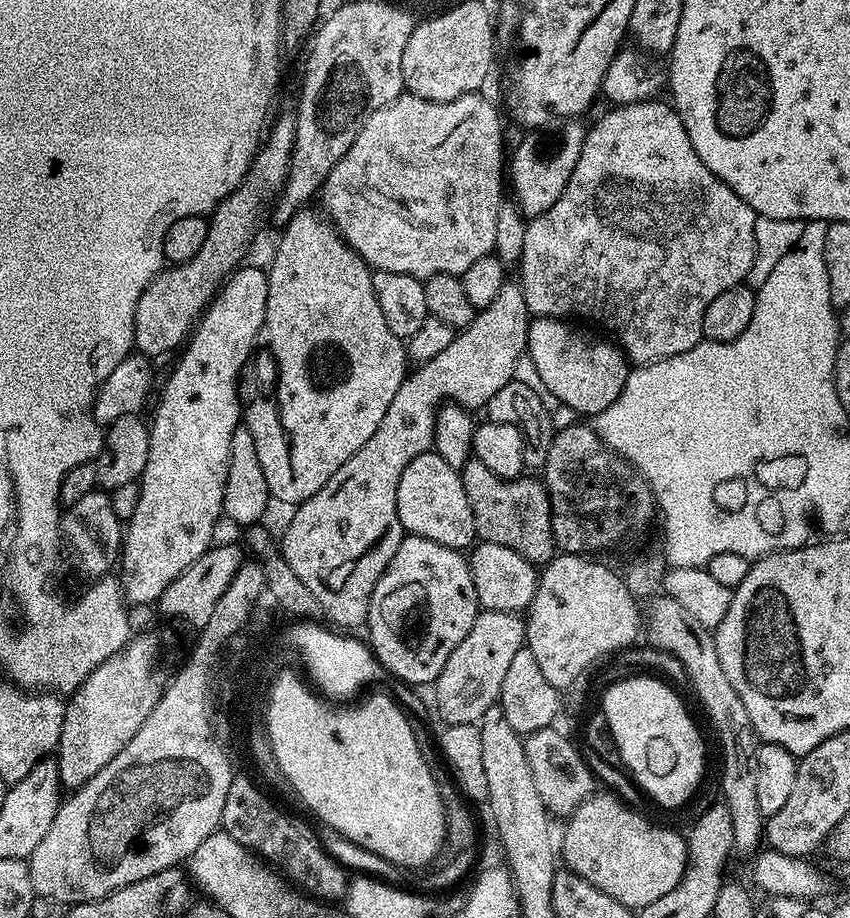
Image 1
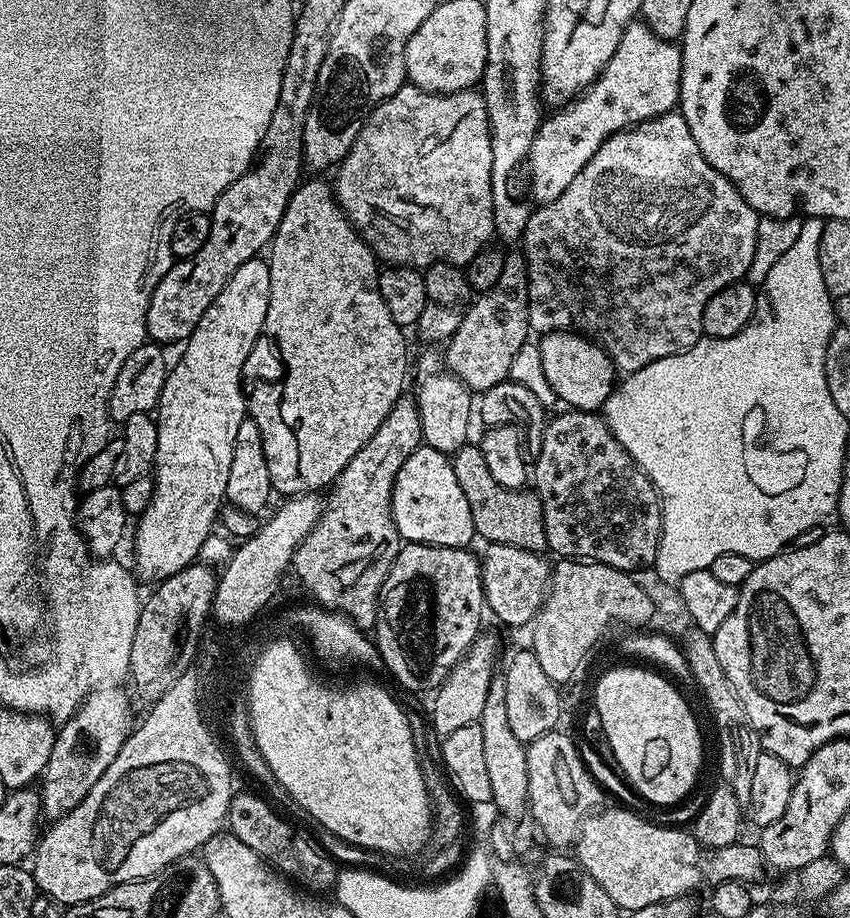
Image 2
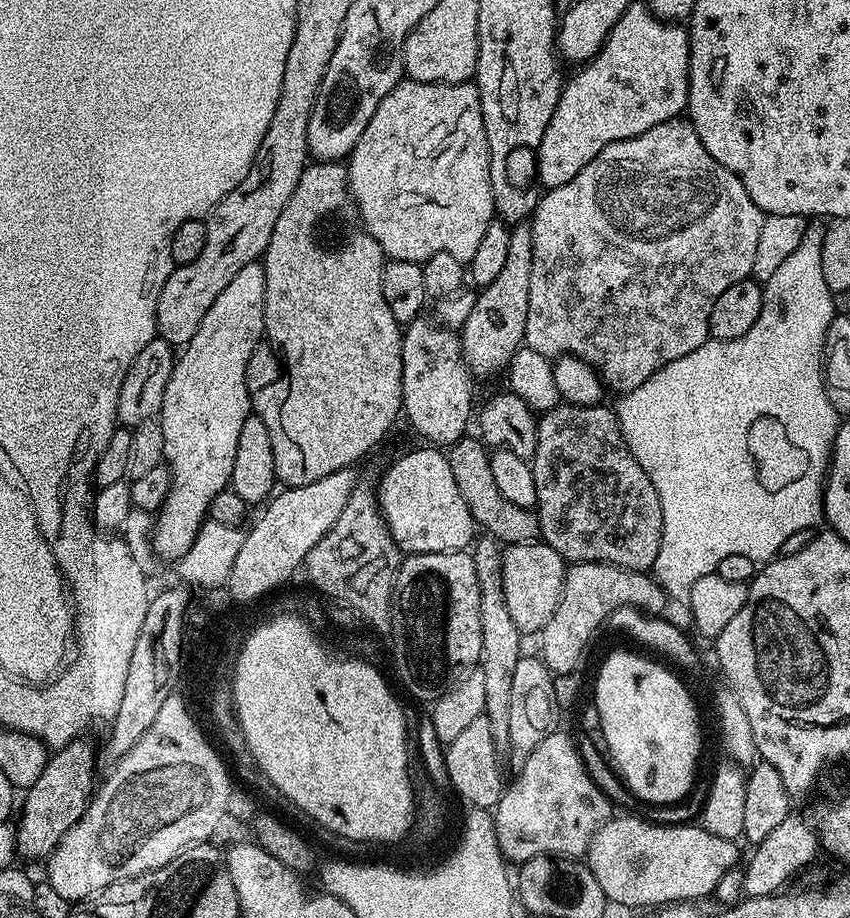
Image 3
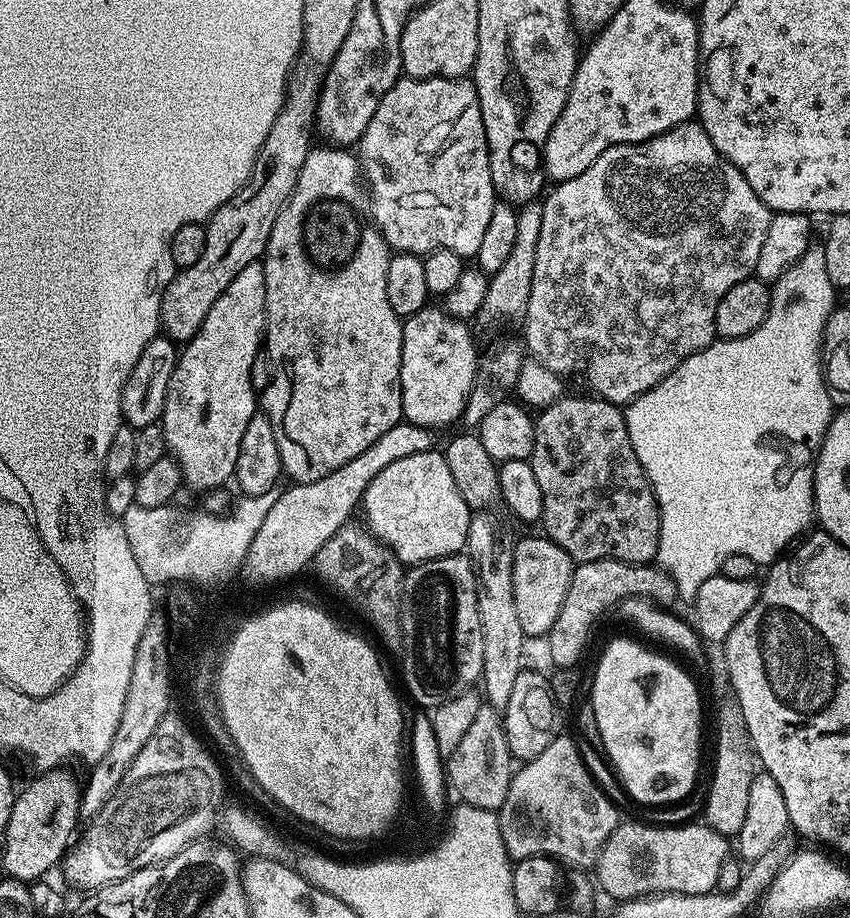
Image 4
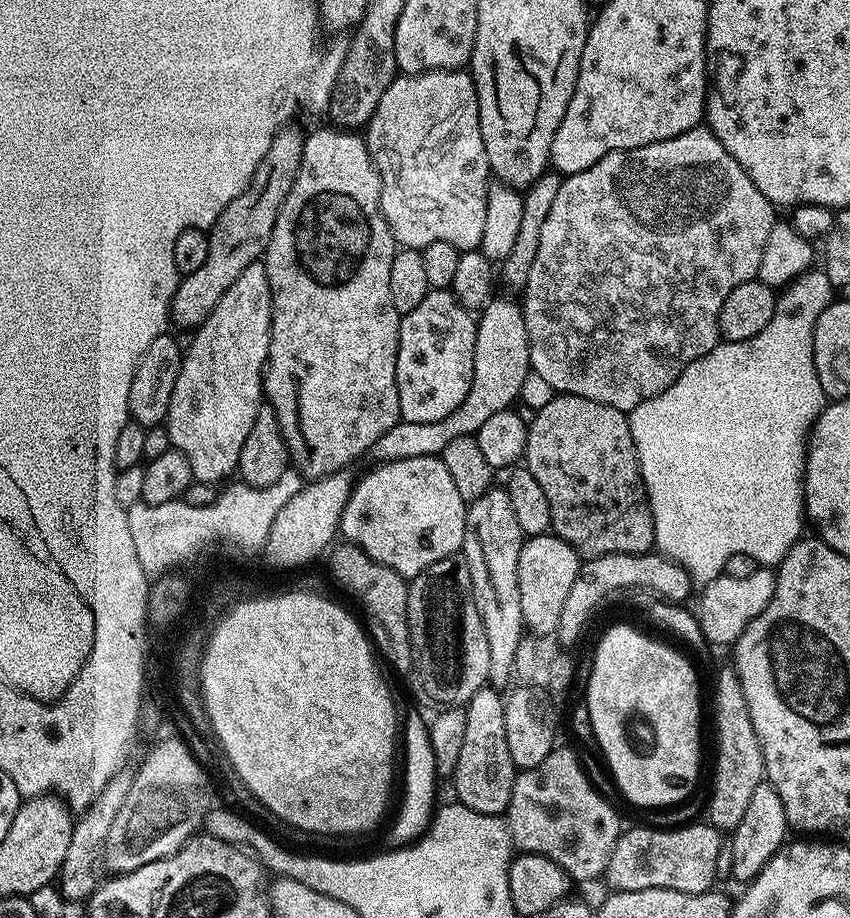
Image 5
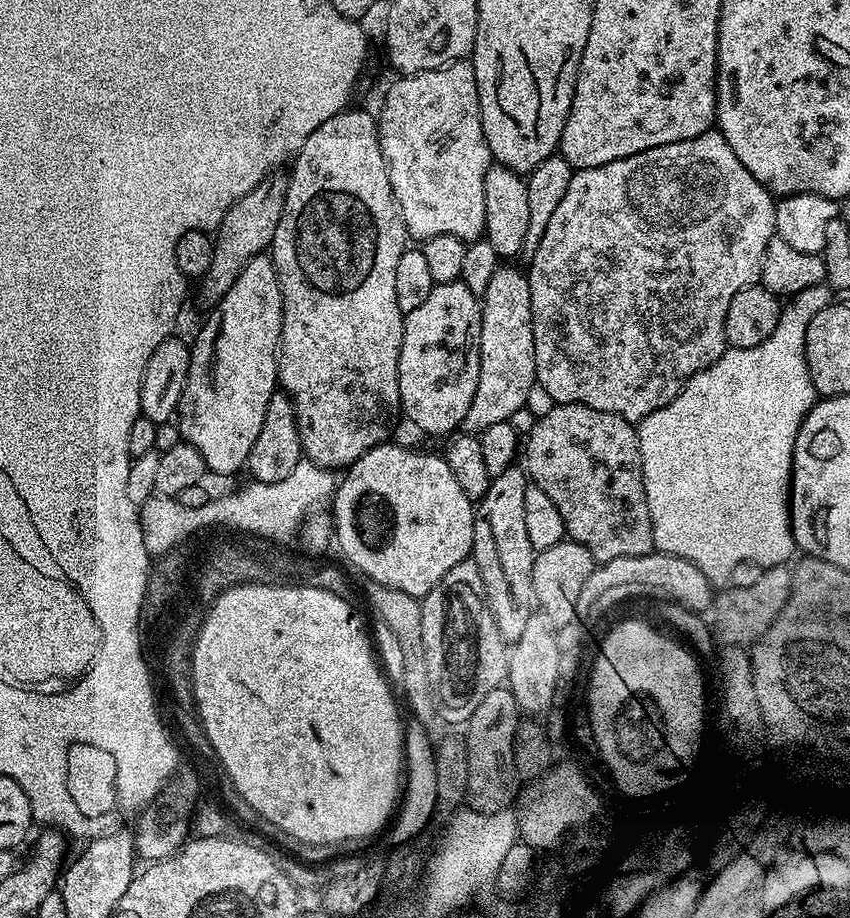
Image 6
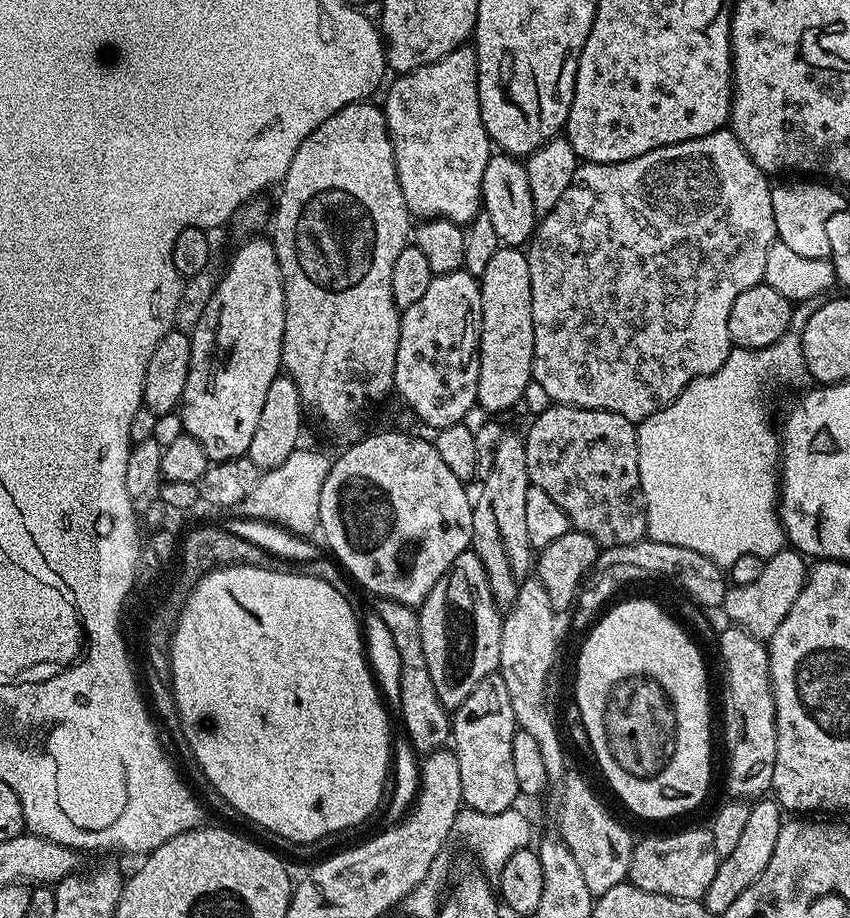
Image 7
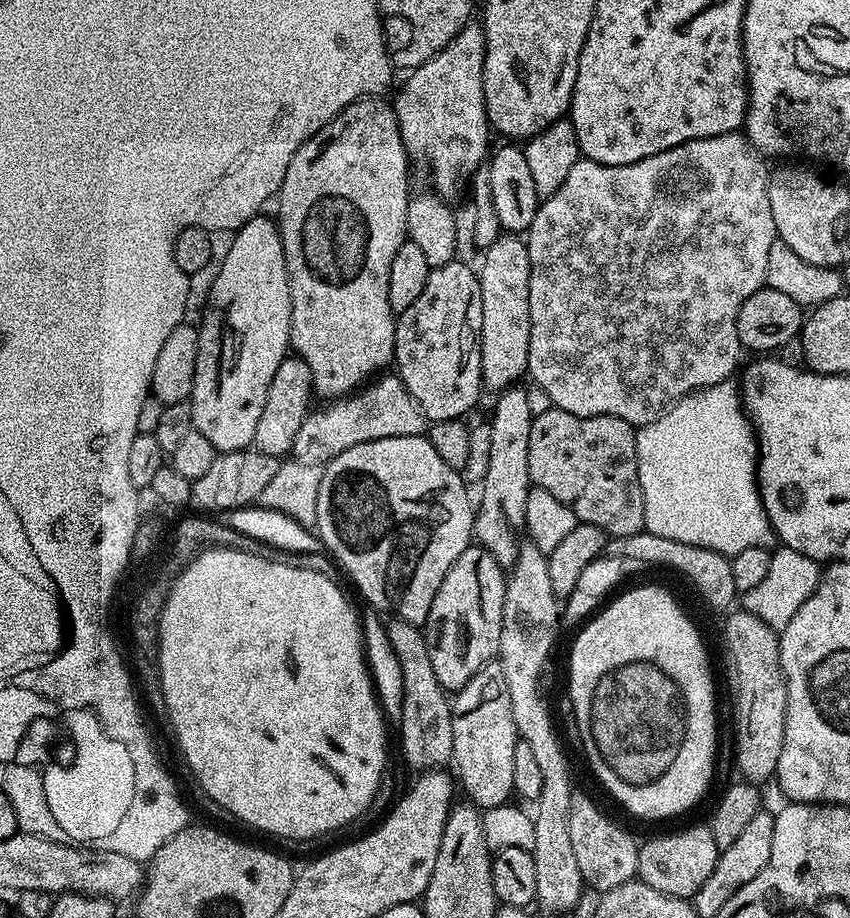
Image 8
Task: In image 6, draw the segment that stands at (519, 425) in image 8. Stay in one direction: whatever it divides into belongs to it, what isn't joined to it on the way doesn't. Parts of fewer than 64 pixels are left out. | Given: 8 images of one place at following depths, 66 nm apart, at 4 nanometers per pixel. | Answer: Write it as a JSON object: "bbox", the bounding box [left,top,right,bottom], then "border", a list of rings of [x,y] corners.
{"bbox":[480,466,536,604],"border":[[[509,466],[489,481],[487,492],[480,498],[481,515],[488,520],[492,529],[498,559],[508,580],[514,601],[523,604],[534,594],[532,576],[536,549],[527,537],[526,514],[523,513],[523,499],[528,487],[527,473],[521,467]]]}

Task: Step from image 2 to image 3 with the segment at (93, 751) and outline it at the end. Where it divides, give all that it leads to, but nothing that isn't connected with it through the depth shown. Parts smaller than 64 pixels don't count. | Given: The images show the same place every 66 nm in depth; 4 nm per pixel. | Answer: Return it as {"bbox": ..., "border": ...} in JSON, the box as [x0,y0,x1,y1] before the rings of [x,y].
{"bbox":[14,739,96,860],"border":[[[83,739],[72,740],[65,748],[55,749],[48,757],[48,764],[38,774],[38,782],[27,789],[24,800],[24,809],[20,812],[20,821],[15,821],[14,835],[16,838],[16,856],[25,856],[28,860],[40,860],[51,856],[52,851],[62,842],[62,838],[82,818],[85,808],[94,795],[92,786],[92,771],[96,768],[96,760],[92,757],[92,748],[84,744]]]}

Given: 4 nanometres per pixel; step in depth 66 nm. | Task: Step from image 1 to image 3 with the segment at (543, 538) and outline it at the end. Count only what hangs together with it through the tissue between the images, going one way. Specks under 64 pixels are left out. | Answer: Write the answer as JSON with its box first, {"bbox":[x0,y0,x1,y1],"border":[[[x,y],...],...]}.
{"bbox":[446,434,540,545],"border":[[[465,434],[451,445],[446,452],[450,462],[450,470],[454,474],[454,482],[458,491],[470,510],[473,521],[485,528],[484,532],[501,545],[530,544],[540,535],[540,524],[536,513],[531,508],[520,508],[502,498],[498,485],[494,482],[494,474],[490,474],[490,456],[485,445],[475,435]]]}

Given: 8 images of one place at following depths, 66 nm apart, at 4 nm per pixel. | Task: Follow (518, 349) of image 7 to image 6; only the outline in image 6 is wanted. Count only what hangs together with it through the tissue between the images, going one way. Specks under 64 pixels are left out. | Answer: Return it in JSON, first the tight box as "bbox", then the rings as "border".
{"bbox":[463,266,536,434],"border":[[[497,266],[482,298],[478,390],[463,420],[463,431],[479,434],[485,428],[511,421],[511,416],[524,408],[526,394],[530,394],[530,386],[535,383],[536,363],[528,278],[521,269],[519,272],[516,268]]]}

